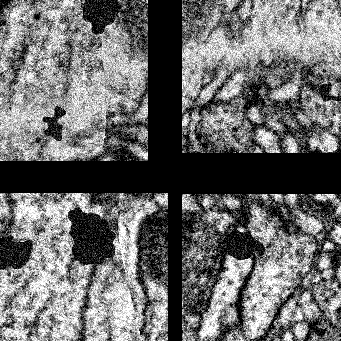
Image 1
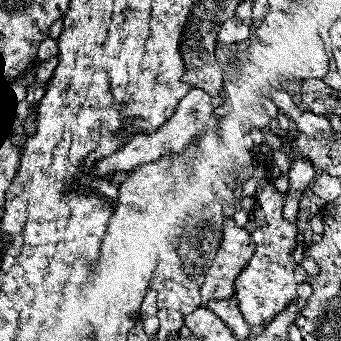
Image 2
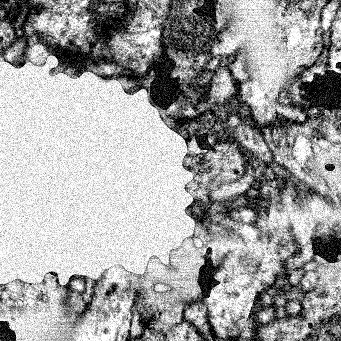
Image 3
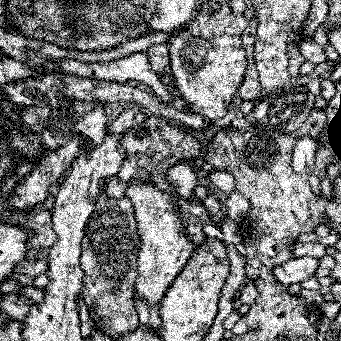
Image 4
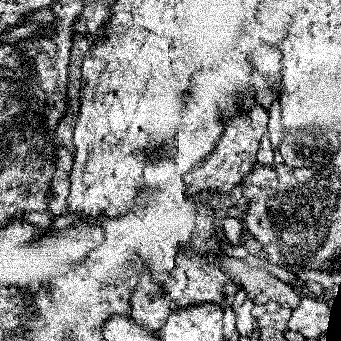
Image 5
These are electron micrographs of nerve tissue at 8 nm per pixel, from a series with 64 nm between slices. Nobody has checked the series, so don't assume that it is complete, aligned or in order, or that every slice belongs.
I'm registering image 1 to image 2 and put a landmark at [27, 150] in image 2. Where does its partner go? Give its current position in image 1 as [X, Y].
[17, 197]

